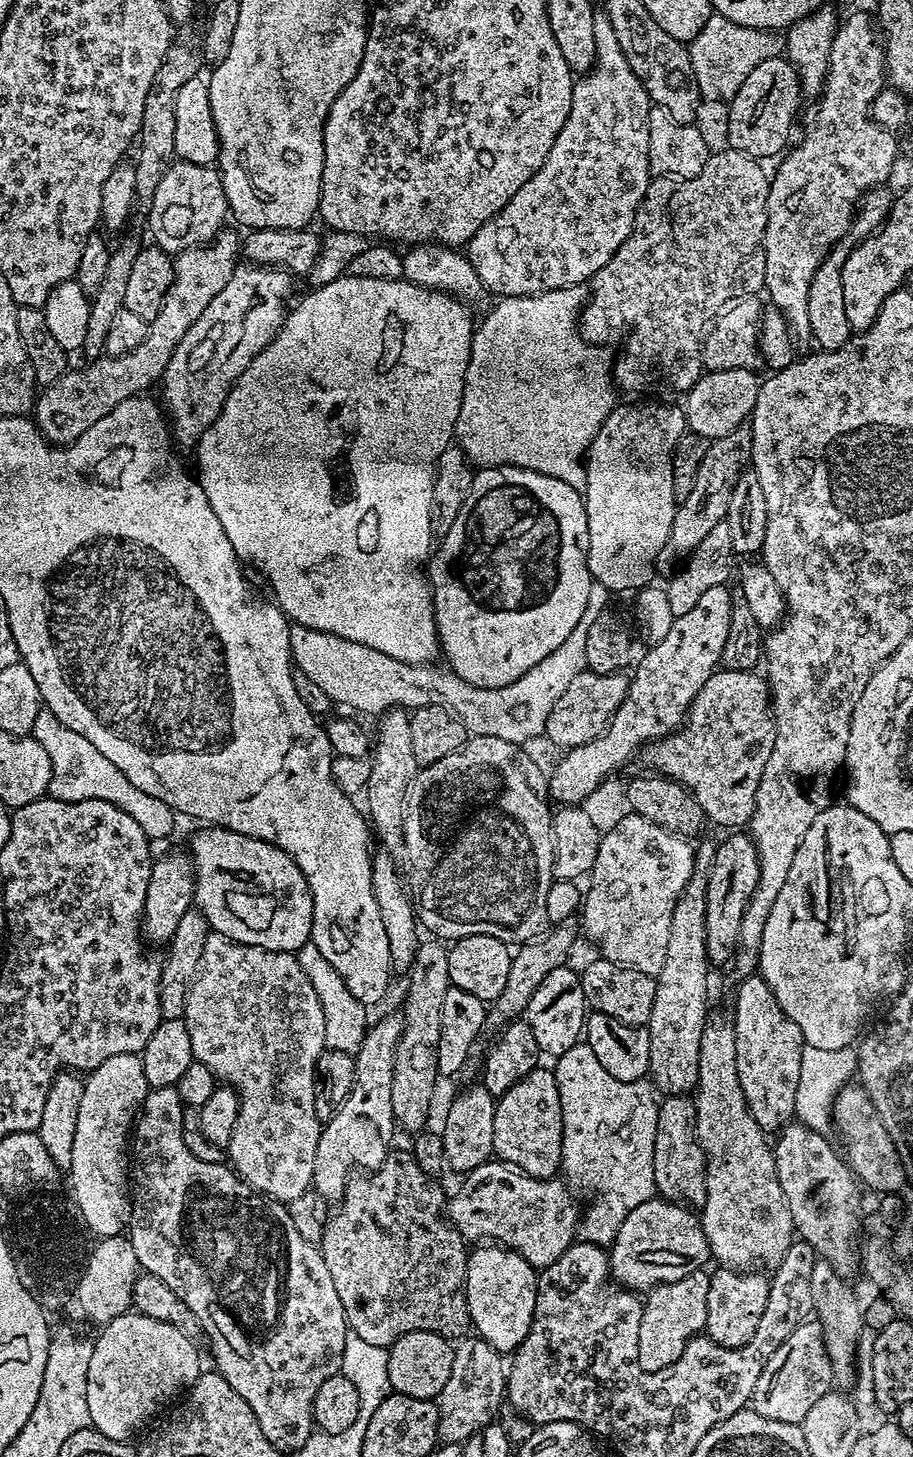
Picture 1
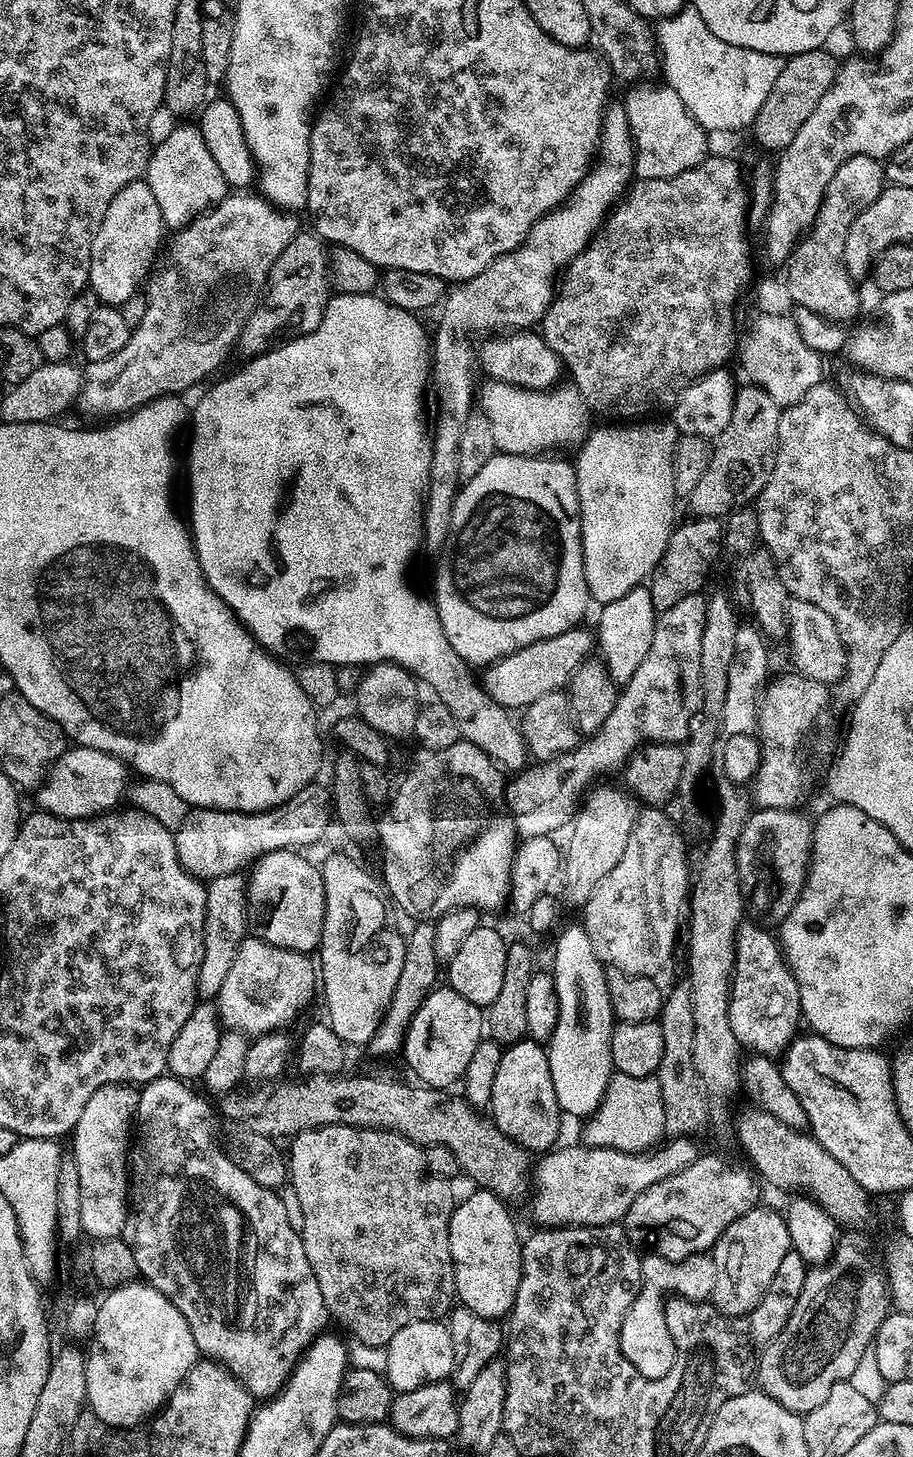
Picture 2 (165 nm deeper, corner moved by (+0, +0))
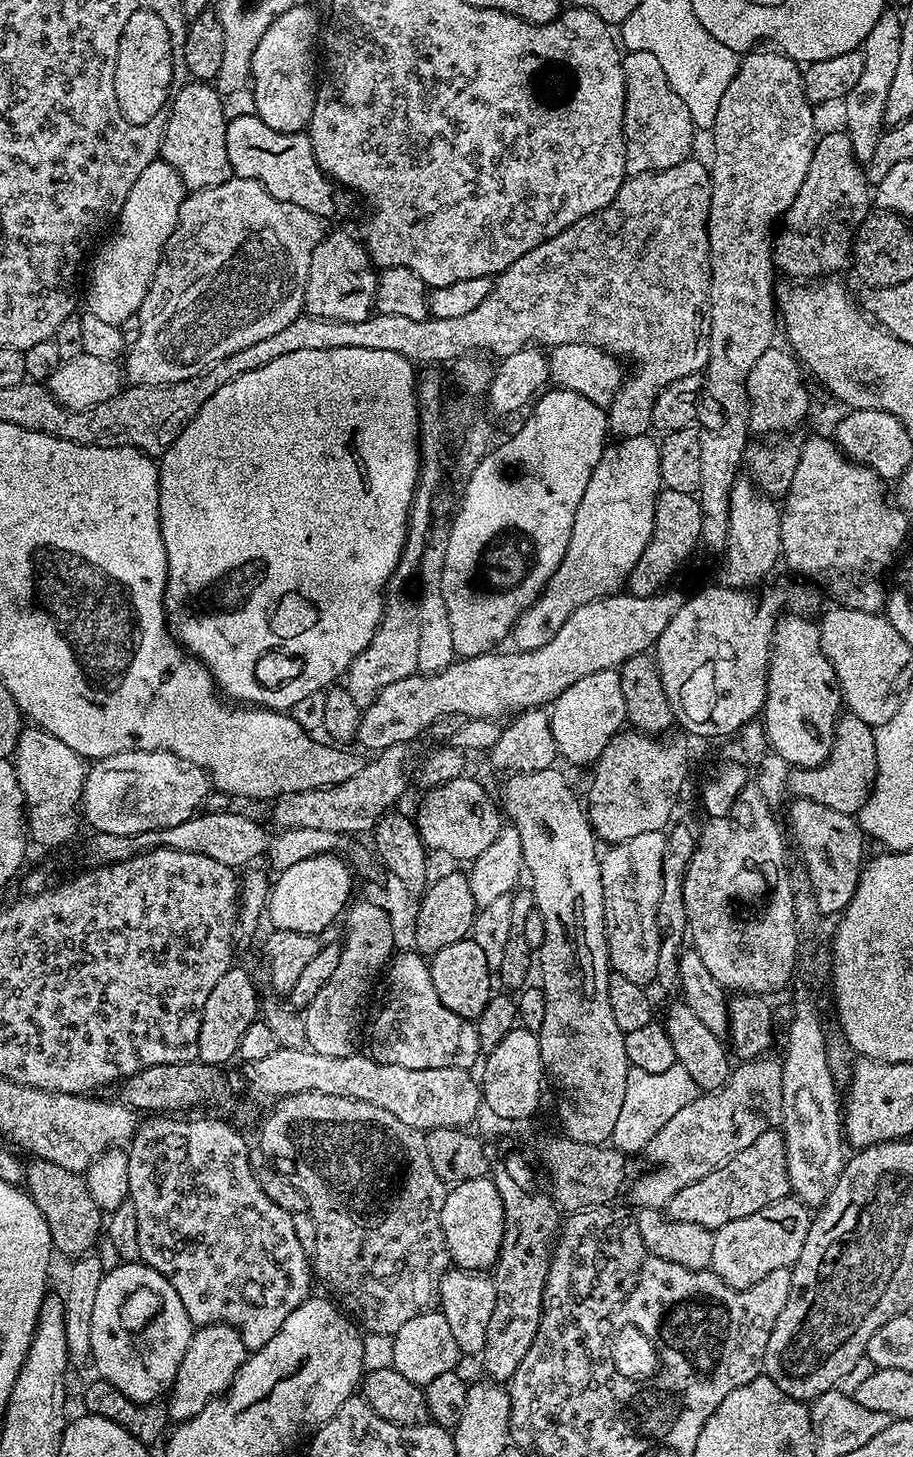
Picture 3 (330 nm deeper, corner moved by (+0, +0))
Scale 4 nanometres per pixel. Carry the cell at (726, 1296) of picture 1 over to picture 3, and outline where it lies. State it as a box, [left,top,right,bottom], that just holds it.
[711,1194,811,1289]

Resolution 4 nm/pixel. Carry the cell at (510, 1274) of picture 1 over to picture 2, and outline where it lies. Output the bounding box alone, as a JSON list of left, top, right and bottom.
[450,1190,522,1321]

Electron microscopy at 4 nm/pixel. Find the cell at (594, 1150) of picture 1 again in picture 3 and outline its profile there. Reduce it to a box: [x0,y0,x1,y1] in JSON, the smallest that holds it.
[610,1063,698,1154]

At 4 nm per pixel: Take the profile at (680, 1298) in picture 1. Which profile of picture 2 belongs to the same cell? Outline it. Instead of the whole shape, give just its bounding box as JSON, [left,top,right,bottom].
[620,1254,714,1380]

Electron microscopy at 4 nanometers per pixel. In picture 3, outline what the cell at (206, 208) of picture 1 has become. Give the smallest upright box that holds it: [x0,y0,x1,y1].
[160,82,232,189]

